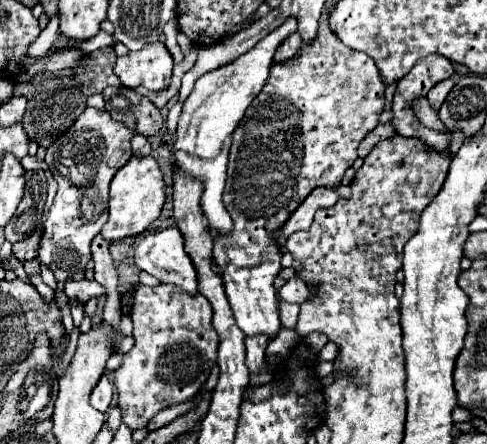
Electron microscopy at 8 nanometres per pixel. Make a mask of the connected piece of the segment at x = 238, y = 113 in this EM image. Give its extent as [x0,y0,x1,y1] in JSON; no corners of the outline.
[172,17,298,237]

